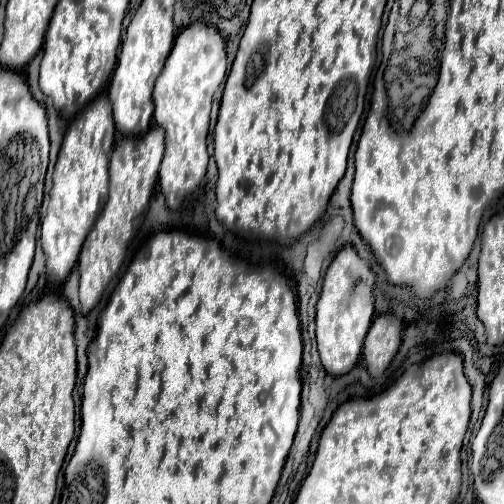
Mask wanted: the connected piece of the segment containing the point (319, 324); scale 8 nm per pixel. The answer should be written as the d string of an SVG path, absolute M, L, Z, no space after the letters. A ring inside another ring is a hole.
M348 244L344 246L332 264L326 270L322 294L316 304L316 340L318 352L322 358L322 366L328 374L340 376L350 372L360 354L364 336L372 324L374 316L374 274L364 258L356 254L356 250Z

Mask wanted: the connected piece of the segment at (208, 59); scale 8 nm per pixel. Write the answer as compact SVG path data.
M194 22L188 28L184 28L176 44L166 60L166 68L156 80L154 86L154 120L160 124L166 132L166 152L164 160L160 164L160 190L166 196L168 208L178 208L182 200L196 190L196 186L202 182L206 176L206 166L208 166L208 152L206 152L206 136L208 136L208 120L210 120L210 108L212 108L212 98L216 88L222 84L228 68L228 58L226 58L226 46L224 38L220 32L204 22Z

